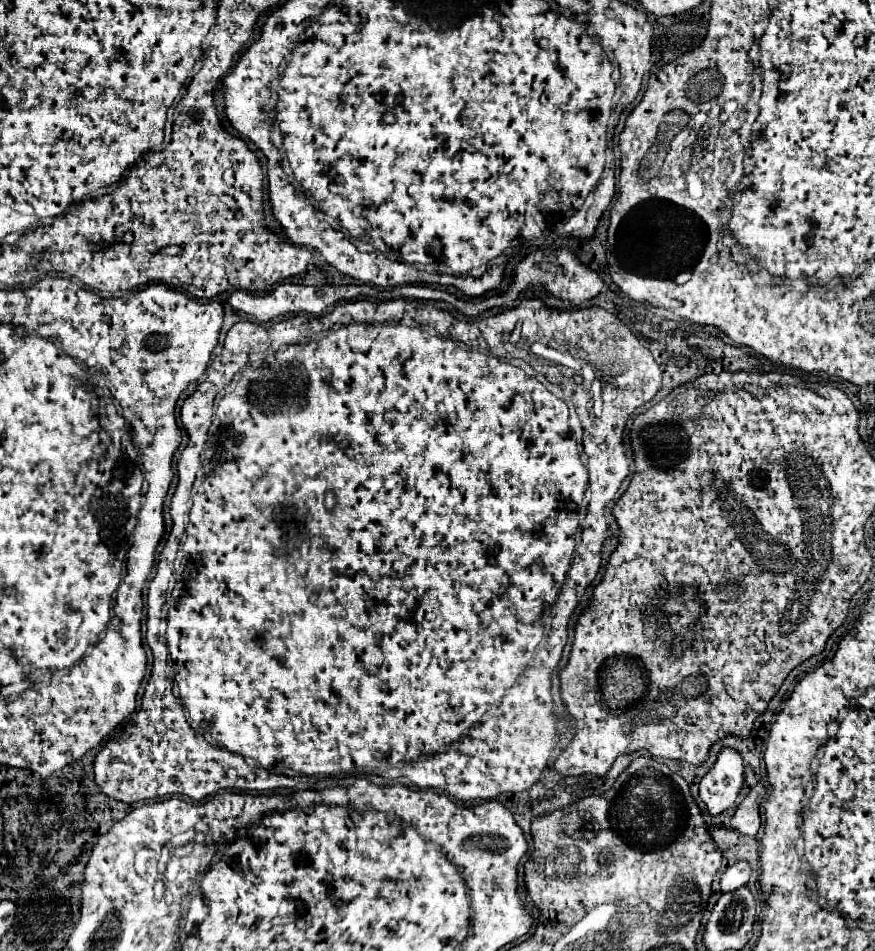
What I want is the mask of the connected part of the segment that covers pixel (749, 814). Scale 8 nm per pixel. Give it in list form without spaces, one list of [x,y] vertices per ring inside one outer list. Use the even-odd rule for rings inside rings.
[[[756,784],[748,796],[740,802],[736,808],[736,814],[732,816],[732,828],[744,836],[756,836],[760,830],[760,800],[766,794],[762,784]]]

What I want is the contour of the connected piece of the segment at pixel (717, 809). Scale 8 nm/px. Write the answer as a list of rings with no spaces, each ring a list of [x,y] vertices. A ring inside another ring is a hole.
[[[724,748],[714,764],[714,768],[702,778],[700,782],[700,800],[706,804],[706,810],[710,816],[718,816],[722,812],[726,812],[734,802],[736,802],[736,796],[742,788],[742,782],[744,782],[744,762],[740,758],[740,754],[732,748]]]

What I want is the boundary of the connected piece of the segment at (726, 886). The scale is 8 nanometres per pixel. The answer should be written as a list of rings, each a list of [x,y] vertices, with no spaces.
[[[740,860],[740,862],[728,866],[722,872],[722,876],[720,876],[720,890],[722,890],[722,894],[734,892],[734,890],[746,886],[748,880],[750,880],[750,864]]]

